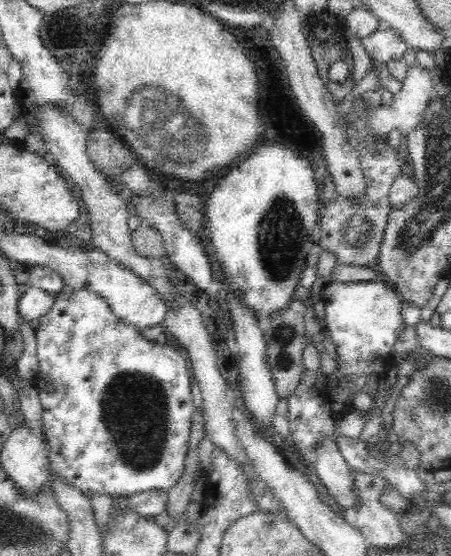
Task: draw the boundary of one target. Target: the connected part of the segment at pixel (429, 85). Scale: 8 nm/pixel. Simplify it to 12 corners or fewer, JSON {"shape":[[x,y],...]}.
{"shape":[[407,67],[391,107],[371,109],[369,129],[409,133],[423,123],[435,87],[429,69]]}

